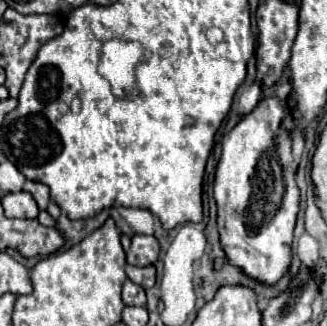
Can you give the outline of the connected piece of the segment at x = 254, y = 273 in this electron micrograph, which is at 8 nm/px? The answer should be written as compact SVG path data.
M268 97L248 113L228 135L222 139L222 157L214 177L214 199L218 205L218 231L220 245L230 265L238 267L254 281L276 285L290 269L292 263L292 233L300 211L300 191L294 181L292 169L292 139L290 133L280 127L286 117L278 103L278 97Z

